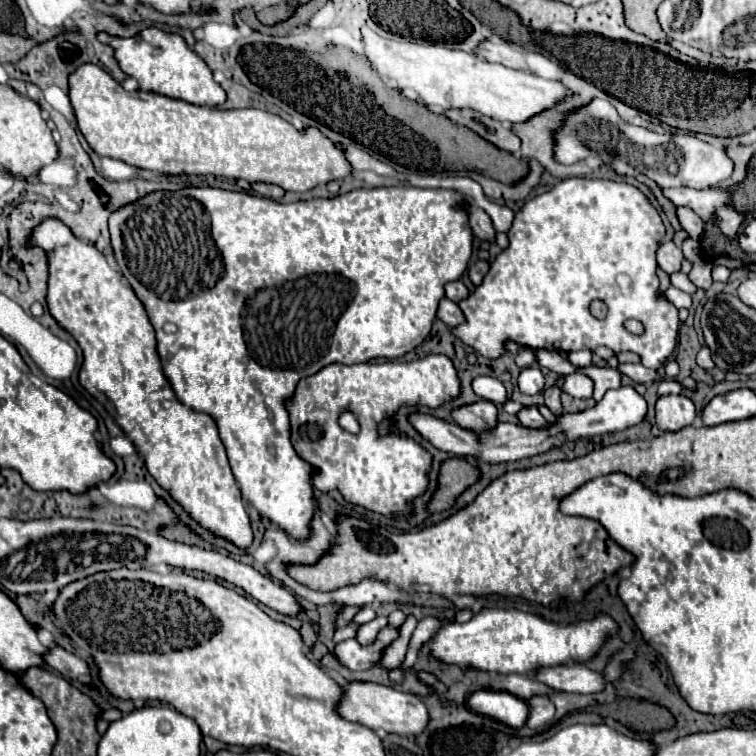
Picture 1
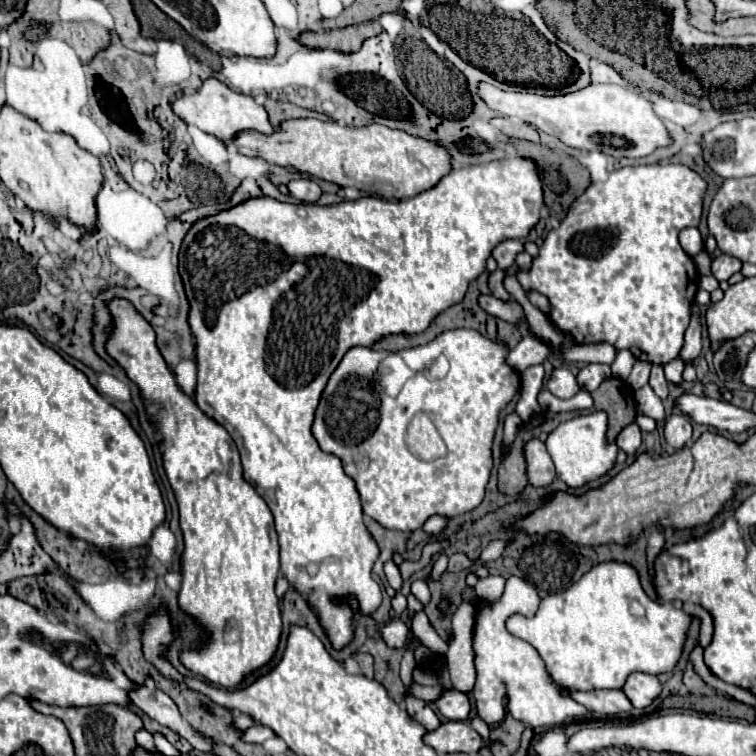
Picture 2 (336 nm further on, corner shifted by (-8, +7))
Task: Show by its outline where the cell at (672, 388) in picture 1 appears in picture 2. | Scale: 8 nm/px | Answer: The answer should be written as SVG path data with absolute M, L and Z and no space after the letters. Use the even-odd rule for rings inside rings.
M655 365L651 369L651 379L649 379L649 385L651 389L655 391L655 395L659 399L665 399L669 395L669 389L667 389L667 381L665 381L665 375L663 375L663 367L661 365Z

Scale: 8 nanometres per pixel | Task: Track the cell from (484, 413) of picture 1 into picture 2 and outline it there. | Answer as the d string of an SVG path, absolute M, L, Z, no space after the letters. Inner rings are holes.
M529 439L525 443L525 463L527 463L527 479L531 485L545 487L555 479L555 467L543 441Z

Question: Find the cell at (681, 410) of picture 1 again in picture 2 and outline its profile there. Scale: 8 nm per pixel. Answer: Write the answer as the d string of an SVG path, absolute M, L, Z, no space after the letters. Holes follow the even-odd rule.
M673 413L667 417L665 421L665 441L673 447L673 449L681 449L689 443L691 439L691 423L687 417Z

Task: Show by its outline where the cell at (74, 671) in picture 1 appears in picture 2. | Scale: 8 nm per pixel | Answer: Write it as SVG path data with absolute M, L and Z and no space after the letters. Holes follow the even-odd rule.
M147 679L145 685L135 685L135 689L129 691L129 699L143 713L147 713L151 719L159 721L161 725L173 729L183 739L187 739L195 749L211 751L209 743L181 717L173 699L169 695L165 695L163 691L159 691L151 679Z

